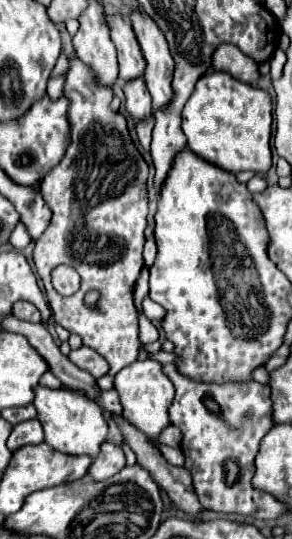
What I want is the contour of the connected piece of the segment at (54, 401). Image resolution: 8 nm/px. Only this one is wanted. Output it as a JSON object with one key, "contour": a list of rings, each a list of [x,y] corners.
{"contour":[[[37,385],[33,405],[37,409],[37,419],[41,421],[41,427],[45,431],[45,443],[49,443],[53,449],[69,455],[91,457],[99,453],[99,445],[107,439],[107,421],[103,417],[101,407],[95,401],[71,389],[49,389]]]}

